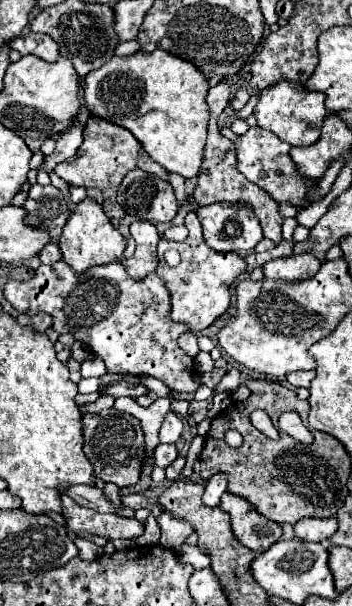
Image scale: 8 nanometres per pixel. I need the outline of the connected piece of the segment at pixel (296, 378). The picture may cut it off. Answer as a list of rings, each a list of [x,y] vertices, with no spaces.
[[[293,372],[287,376],[287,382],[295,388],[309,388],[313,378],[315,378],[315,372]]]

